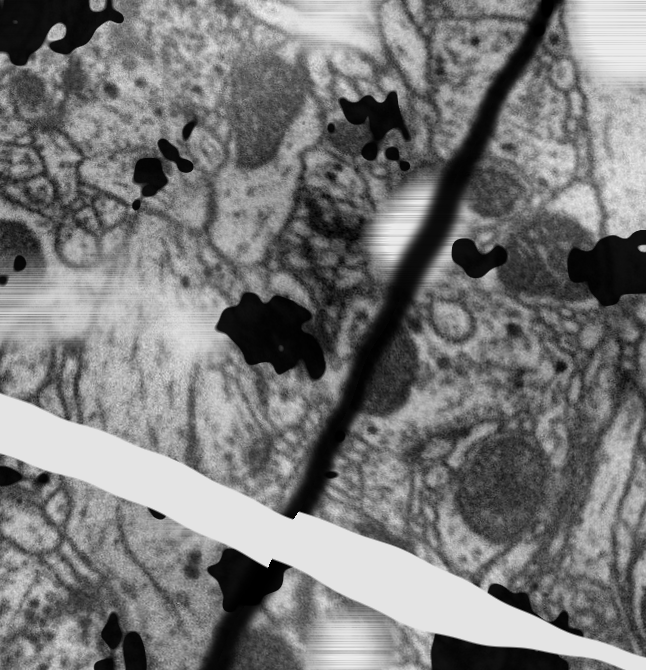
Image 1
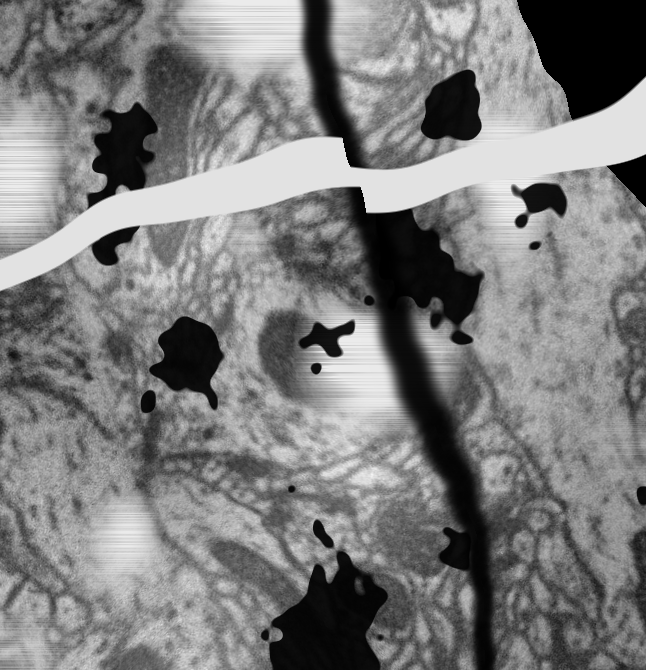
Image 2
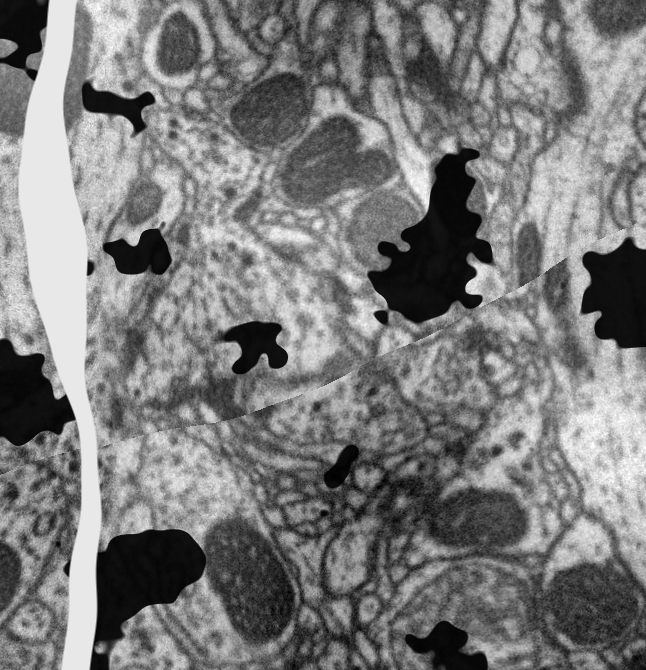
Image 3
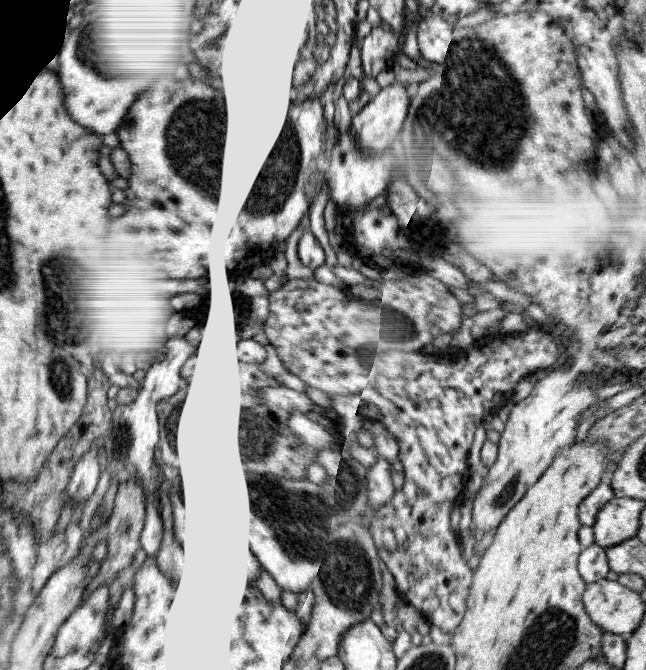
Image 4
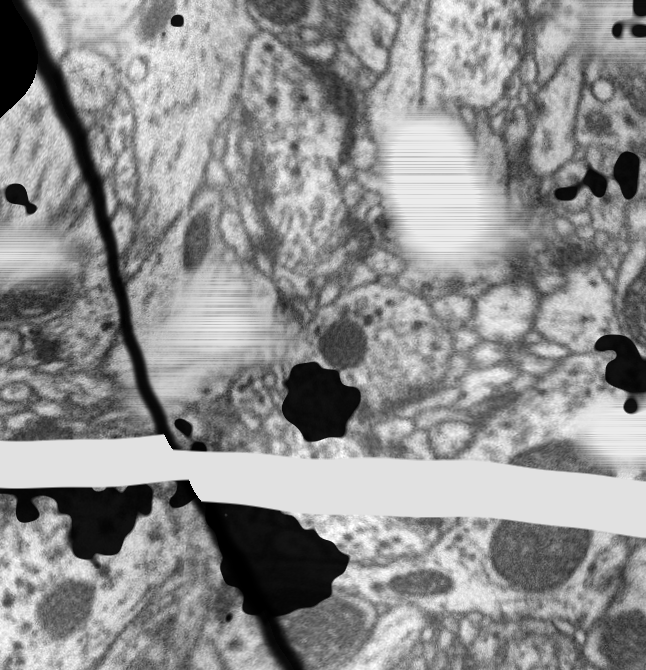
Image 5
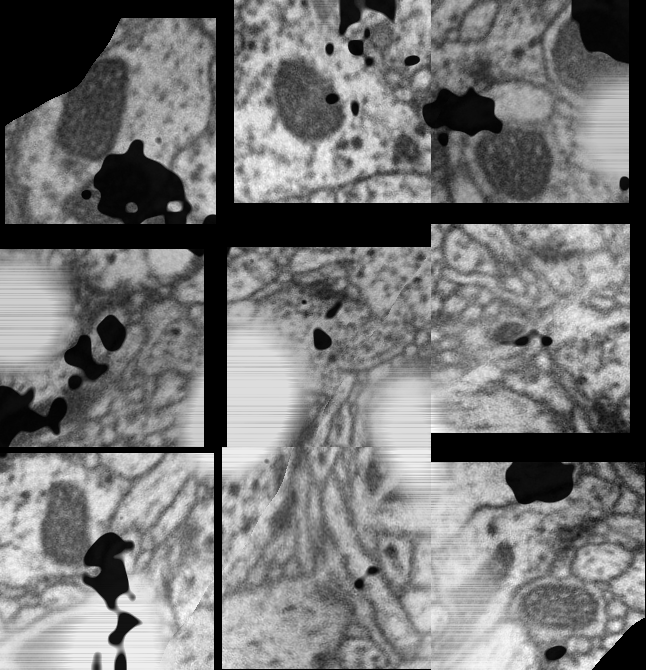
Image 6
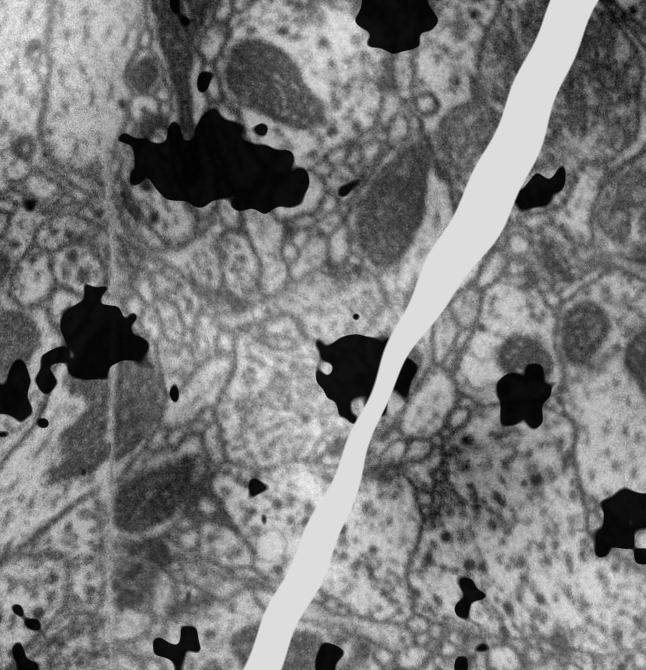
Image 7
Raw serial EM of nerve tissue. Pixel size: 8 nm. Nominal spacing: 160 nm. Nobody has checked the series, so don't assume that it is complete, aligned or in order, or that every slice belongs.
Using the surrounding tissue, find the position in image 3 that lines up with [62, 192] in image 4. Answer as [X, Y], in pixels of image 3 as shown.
[599, 442]

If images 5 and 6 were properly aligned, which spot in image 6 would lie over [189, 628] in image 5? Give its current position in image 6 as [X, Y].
[616, 252]

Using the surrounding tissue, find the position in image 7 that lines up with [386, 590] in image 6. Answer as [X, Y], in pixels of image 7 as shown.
[72, 250]

